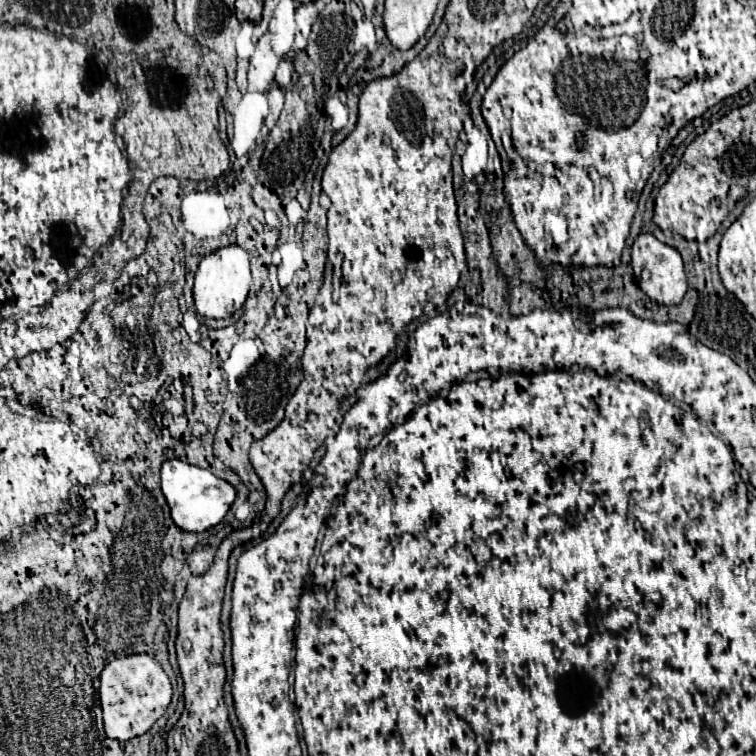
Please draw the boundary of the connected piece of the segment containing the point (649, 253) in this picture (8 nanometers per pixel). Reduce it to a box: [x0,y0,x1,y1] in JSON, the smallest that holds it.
[631,234,687,306]

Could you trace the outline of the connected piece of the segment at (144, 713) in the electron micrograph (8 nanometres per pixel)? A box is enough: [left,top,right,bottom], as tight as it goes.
[101,654,171,740]

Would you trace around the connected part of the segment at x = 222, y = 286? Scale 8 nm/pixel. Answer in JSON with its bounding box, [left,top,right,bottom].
[193,244,251,318]

